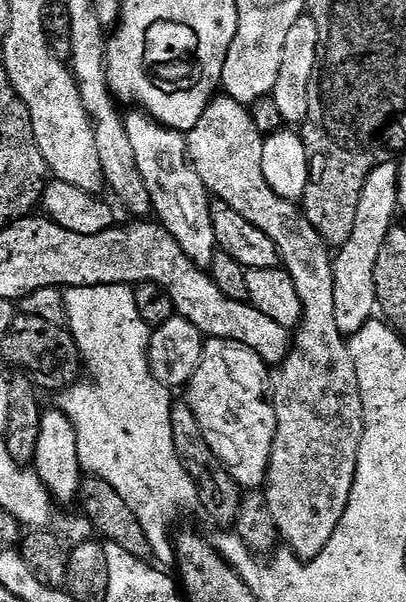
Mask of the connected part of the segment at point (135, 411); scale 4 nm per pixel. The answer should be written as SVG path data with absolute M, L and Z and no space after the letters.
M118 283L100 287L69 287L62 294L66 326L79 346L86 374L87 371L91 374L91 379L84 378L57 395L58 410L67 414L77 433L82 470L91 471L87 473L104 479L117 489L117 493L121 493L125 505L135 510L137 521L141 521L141 527L145 529L152 556L163 563L174 564L177 547L167 536L167 522L171 515L181 514L183 507L196 506L197 492L190 471L175 451L171 420L172 388L161 385L161 381L153 377L149 365L147 350L151 344L152 328L147 326L141 313L137 313L135 293L130 286Z

